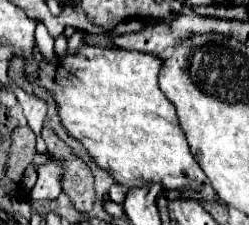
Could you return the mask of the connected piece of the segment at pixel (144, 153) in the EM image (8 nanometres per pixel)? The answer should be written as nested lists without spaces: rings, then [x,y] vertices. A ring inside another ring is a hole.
[[[81,46],[77,54],[67,54],[65,60],[55,60],[49,64],[41,62],[41,84],[49,88],[59,104],[59,116],[63,126],[71,136],[79,138],[87,152],[101,168],[105,168],[111,176],[179,176],[179,190],[189,188],[203,196],[207,202],[219,202],[217,192],[213,190],[209,178],[193,158],[187,138],[179,126],[179,118],[175,114],[175,106],[165,98],[159,90],[159,74],[163,68],[163,60],[155,54],[147,52],[129,52],[129,50],[107,50],[97,46]],[[85,128],[121,128],[119,138],[113,144],[107,136],[87,134]]]

